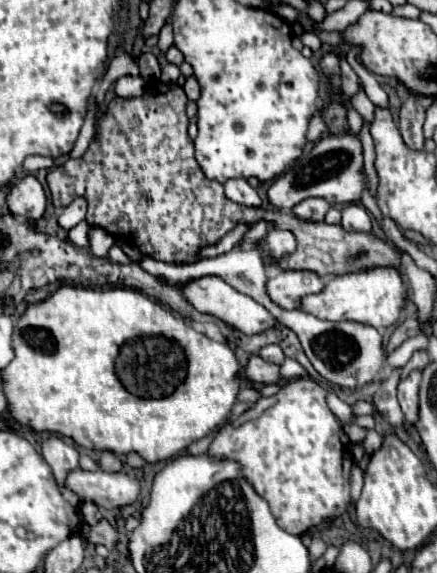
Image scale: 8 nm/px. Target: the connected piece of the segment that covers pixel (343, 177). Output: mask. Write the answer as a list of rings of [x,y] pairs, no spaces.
[[[351,133],[323,135],[313,149],[299,157],[291,169],[281,173],[269,187],[267,199],[277,209],[293,209],[299,201],[309,197],[327,199],[331,205],[355,203],[363,191],[363,149],[361,141]]]

